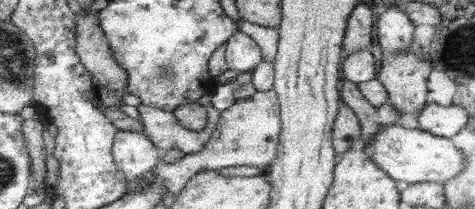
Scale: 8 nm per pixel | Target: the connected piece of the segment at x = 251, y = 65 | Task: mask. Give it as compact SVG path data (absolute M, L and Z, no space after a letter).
M243 30L236 31L227 40L225 61L229 69L253 71L264 57L262 47Z

